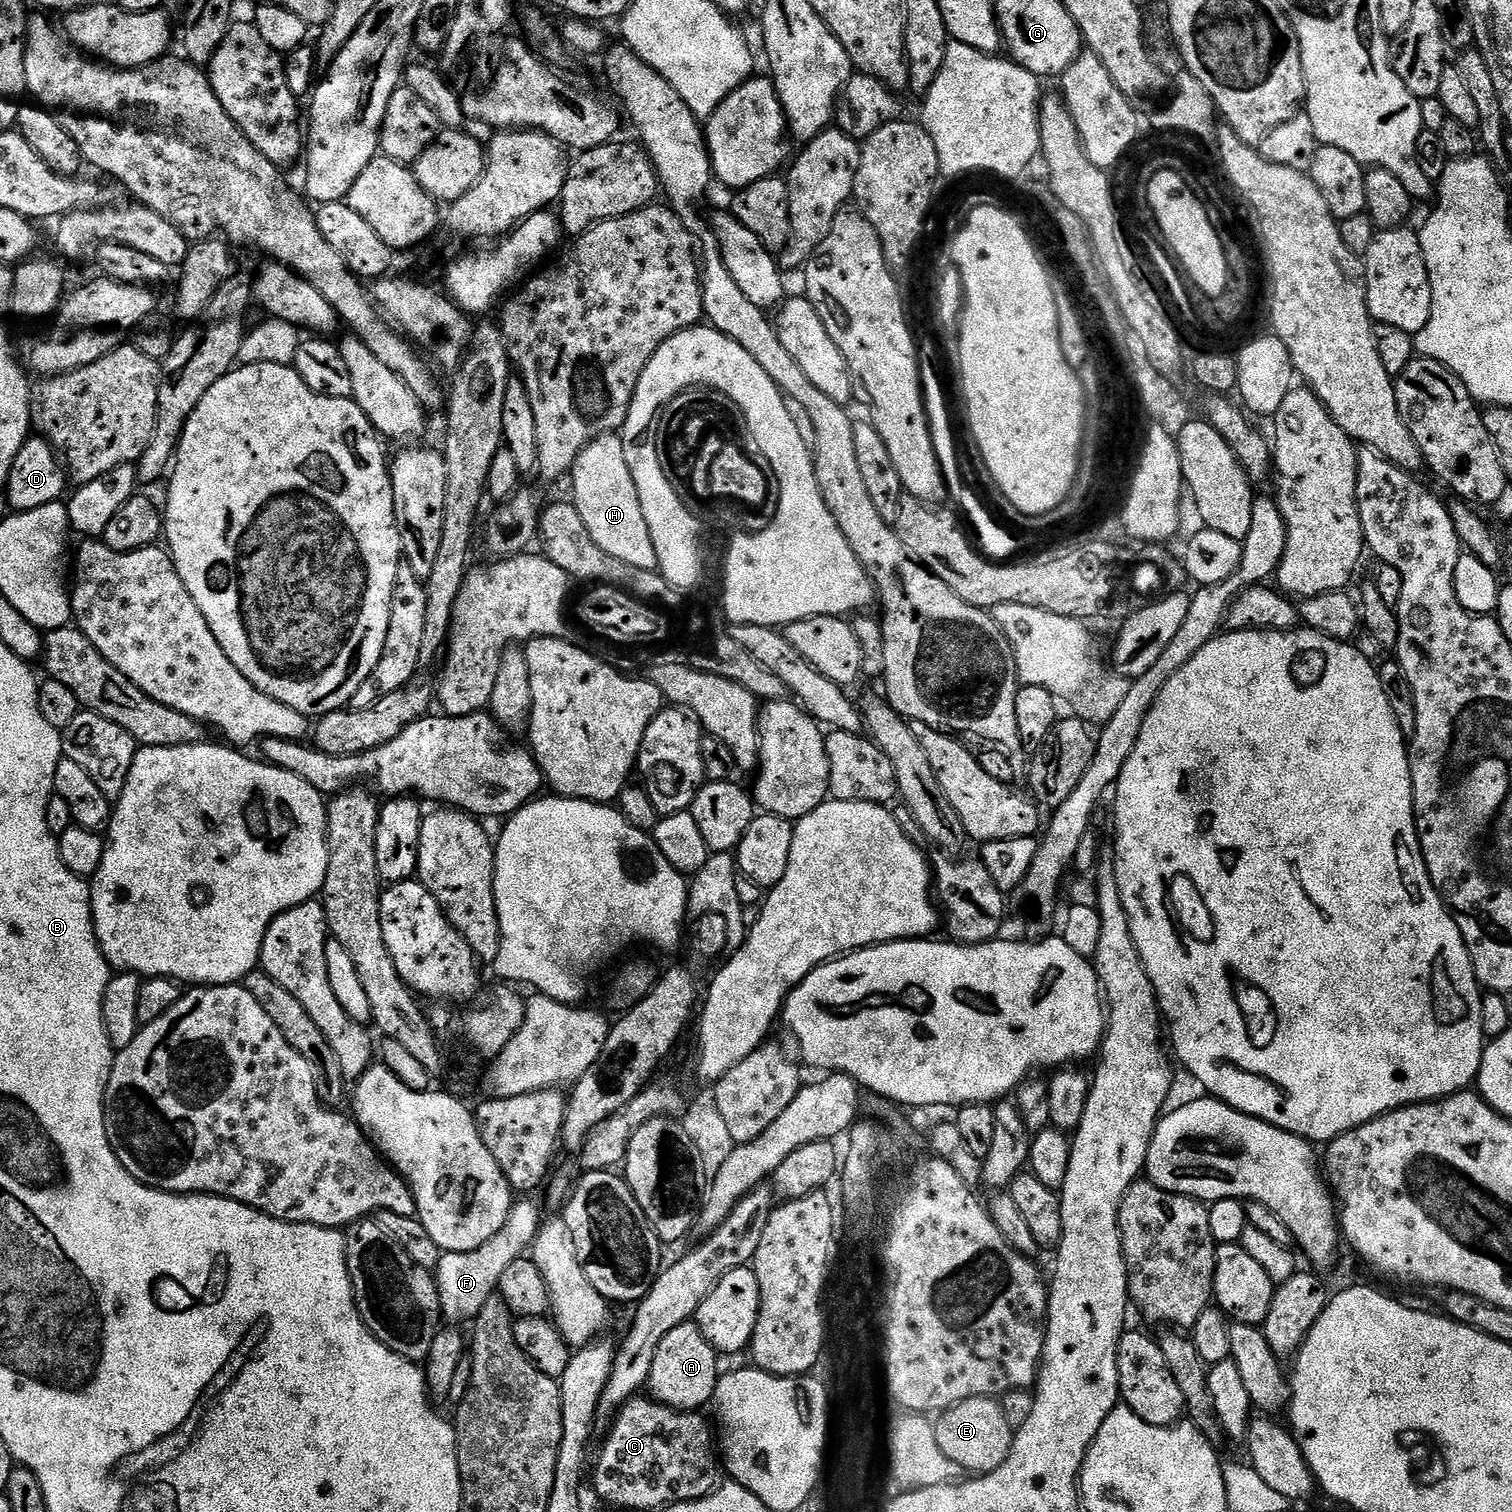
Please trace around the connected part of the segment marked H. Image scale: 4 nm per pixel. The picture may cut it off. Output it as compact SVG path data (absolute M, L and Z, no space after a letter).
M619 435L600 436L590 442L578 454L575 466L570 473L572 492L578 514L582 514L582 522L586 522L586 530L590 530L590 538L606 550L606 554L619 558L621 562L630 562L630 566L638 566L638 570L658 569L658 554L654 550L654 542L650 538L650 526L646 526L646 514L642 514L642 502L638 498L638 486L634 486L634 478L630 474L630 466L626 466L626 454L622 450Z

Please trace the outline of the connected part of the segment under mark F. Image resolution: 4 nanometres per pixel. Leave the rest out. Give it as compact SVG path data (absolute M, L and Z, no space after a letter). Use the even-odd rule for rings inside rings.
M520 1198L513 1203L506 1226L502 1226L502 1230L498 1230L490 1242L482 1242L482 1246L474 1250L444 1252L441 1255L434 1275L440 1299L440 1315L449 1325L463 1325L463 1320L475 1321L482 1306L486 1306L490 1297L497 1295L502 1274L506 1274L506 1269L514 1266L514 1262L529 1251L540 1230L542 1215L539 1202L528 1199L532 1198Z

